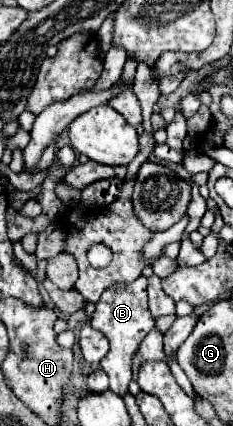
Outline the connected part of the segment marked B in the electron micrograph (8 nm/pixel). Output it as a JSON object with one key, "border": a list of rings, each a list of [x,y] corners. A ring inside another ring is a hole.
{"border":[[[141,275],[135,283],[129,285],[129,289],[107,289],[99,303],[97,311],[91,317],[91,327],[99,329],[111,343],[111,351],[101,361],[101,369],[109,375],[109,389],[117,395],[127,393],[127,385],[131,381],[131,359],[137,351],[139,343],[145,339],[145,335],[155,327],[155,319],[147,309],[147,279]]]}

